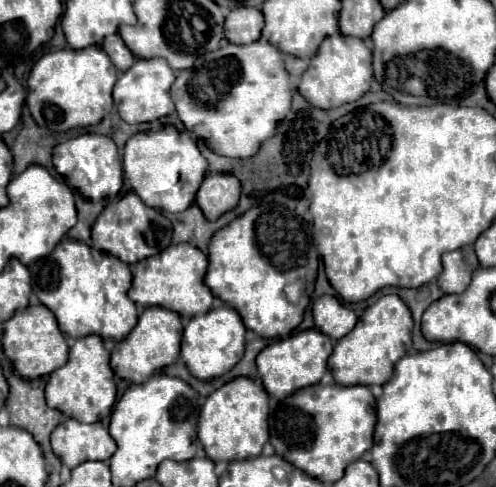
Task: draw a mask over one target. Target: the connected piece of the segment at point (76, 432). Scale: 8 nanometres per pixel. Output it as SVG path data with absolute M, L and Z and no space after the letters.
M66 418L52 432L52 450L68 468L86 460L108 460L116 452L116 442L100 424L82 424Z

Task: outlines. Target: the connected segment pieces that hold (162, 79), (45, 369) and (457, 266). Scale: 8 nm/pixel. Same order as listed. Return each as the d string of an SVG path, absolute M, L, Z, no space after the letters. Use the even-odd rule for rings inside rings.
M158 58L136 60L134 66L122 72L118 82L114 84L114 104L118 108L120 118L128 124L140 124L172 114L174 112L174 102L170 98L172 82L174 82L174 72L166 64L166 60Z
M44 304L18 310L4 324L2 344L4 344L4 354L14 364L14 372L22 378L40 378L58 370L62 364L66 364L70 350L64 334L58 328L58 322L54 320L54 314Z
M464 246L442 256L444 270L438 276L438 286L444 294L462 294L470 284L472 272L480 266L472 246Z

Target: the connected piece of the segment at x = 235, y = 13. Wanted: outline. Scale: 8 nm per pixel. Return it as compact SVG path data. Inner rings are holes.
M234 8L226 16L224 36L232 44L250 44L260 38L264 28L264 16L256 8Z

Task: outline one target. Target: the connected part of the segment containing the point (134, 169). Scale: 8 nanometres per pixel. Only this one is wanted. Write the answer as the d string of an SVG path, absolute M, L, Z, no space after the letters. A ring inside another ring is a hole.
M172 124L156 132L138 132L124 146L124 178L142 202L156 210L184 212L194 202L206 170L208 162L200 154L196 140Z

